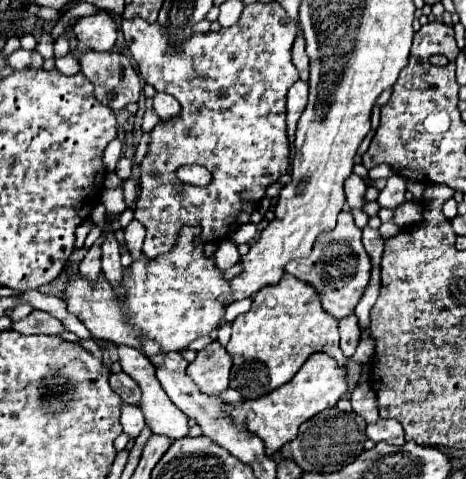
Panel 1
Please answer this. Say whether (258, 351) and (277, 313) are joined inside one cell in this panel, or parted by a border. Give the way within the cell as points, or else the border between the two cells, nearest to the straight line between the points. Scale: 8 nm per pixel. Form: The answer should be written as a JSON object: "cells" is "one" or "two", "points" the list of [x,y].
{"cells":"one","points":[[266,317]]}

